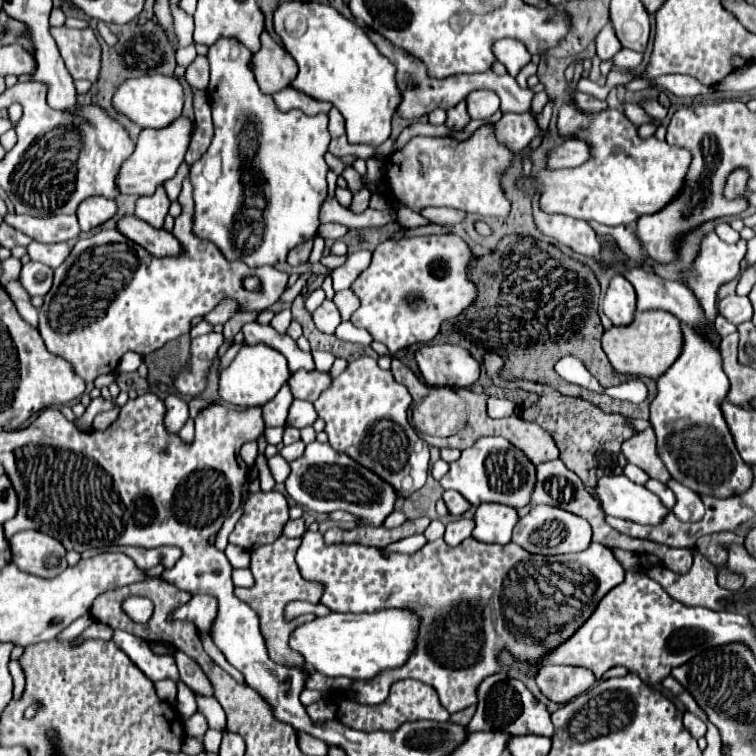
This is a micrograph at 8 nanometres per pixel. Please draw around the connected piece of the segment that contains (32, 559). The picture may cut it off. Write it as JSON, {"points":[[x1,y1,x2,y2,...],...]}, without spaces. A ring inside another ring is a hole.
{"points":[[18,531,10,539,10,549,12,549,12,563,30,575,36,577,56,577,66,569,66,549,64,545,42,533,42,531]]}

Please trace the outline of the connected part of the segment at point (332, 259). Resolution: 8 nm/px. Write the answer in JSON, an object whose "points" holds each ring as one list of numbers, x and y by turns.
{"points":[[328,253,328,255,324,255,322,259,320,259,320,263,324,265,324,267,328,267,330,271,334,271,334,269,338,269,340,265,344,265,344,261,346,261,346,255,334,255,334,253]]}

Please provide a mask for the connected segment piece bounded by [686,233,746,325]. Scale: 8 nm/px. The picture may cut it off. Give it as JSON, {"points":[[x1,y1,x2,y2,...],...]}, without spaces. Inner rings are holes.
{"points":[[710,233,702,241,702,249,698,253,698,259,696,259,696,265,694,265,694,273,686,275,686,281,688,281,688,287,696,293,696,297,702,301,702,309,706,309,706,317,708,317,710,325,716,319,716,307,714,307,716,293,724,283,728,283,732,277,738,275,740,261,744,259,744,253,746,253,746,241,744,239,740,239,738,243,730,245,730,243,724,243,716,233]]}

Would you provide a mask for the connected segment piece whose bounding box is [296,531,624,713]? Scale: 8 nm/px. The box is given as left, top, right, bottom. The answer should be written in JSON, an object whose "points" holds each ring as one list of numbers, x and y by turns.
{"points":[[306,531,302,535,302,543,296,553,296,563,300,567,302,577,312,579,312,581,322,581,326,585,324,595,322,595,322,603,328,605,336,613,346,613,346,611,372,613,372,611,386,609,386,607,400,607,400,609,414,609,422,617,416,653,410,655,406,665,402,665,402,669,390,669,386,673,380,673,378,677,374,677,374,681,352,683,348,697,352,697,360,703,380,703,382,699,388,697,392,681,416,679,426,685,432,685,440,697,440,703,448,709,448,713,456,713,460,709,466,709,468,705,478,703,480,683,486,677,500,671,500,665,496,661,496,651,500,647,510,649,522,661,536,663,548,649,552,649,554,645,560,645,566,637,570,637,570,633,574,633,574,629,582,621,586,621,586,617,590,617,590,613,594,611,594,605,598,605,598,601,624,579,624,569,618,563,618,559,614,557,614,553,608,547,602,547,602,543,590,543,590,547,586,551,562,555,564,563,574,563,580,571,588,571,590,573,590,575,586,575,588,581,592,581,592,577,596,579,596,589,592,591,592,599,564,599,566,619,572,629,550,629,550,617,530,615,530,605,528,607,524,603,520,605,518,599,512,599,512,601,508,599,508,621,506,621,504,607,502,607,504,581,508,579,508,573,518,563,522,563,530,557,532,555,526,553,516,543,488,545,488,543,476,541,474,537,468,537,458,547,450,547,450,545,446,545,444,539,436,539,436,541,426,543,414,555,392,553,392,555,384,557,384,555,380,555,380,551,376,547,364,547,364,545,330,545,328,547,328,545,324,545,320,531,316,531,316,533]]}

